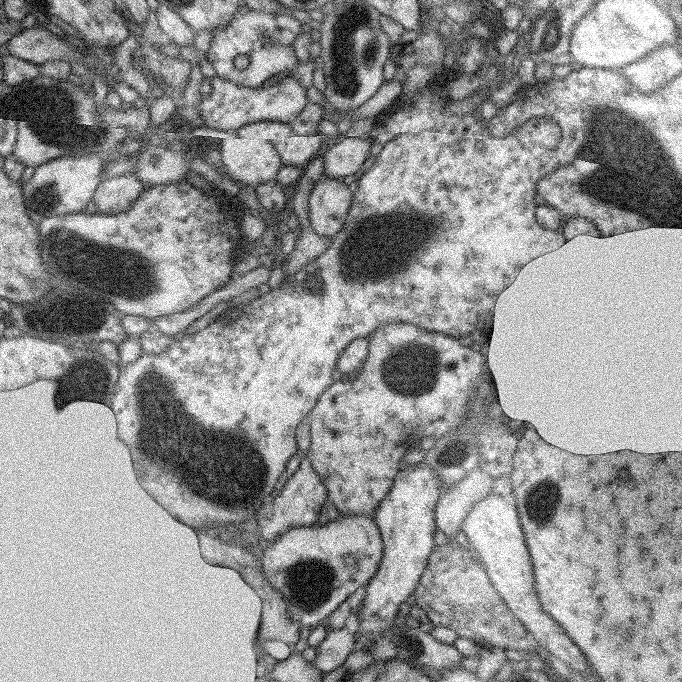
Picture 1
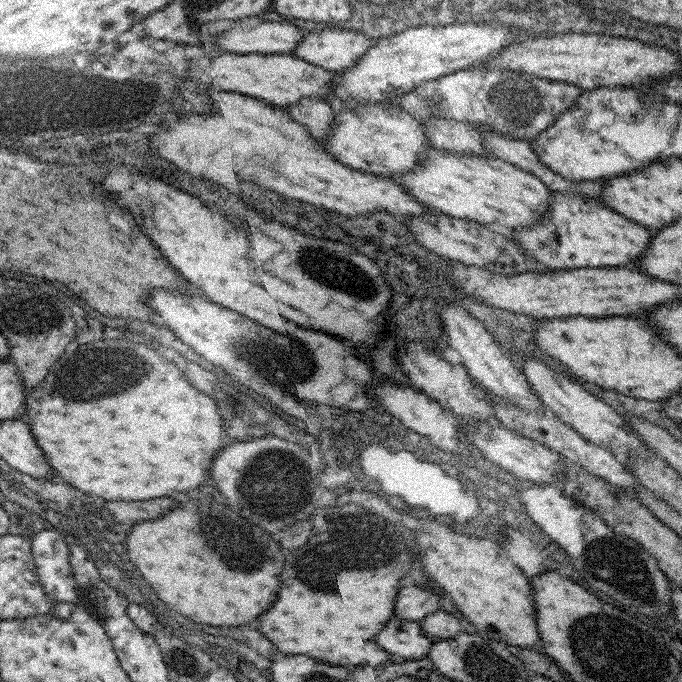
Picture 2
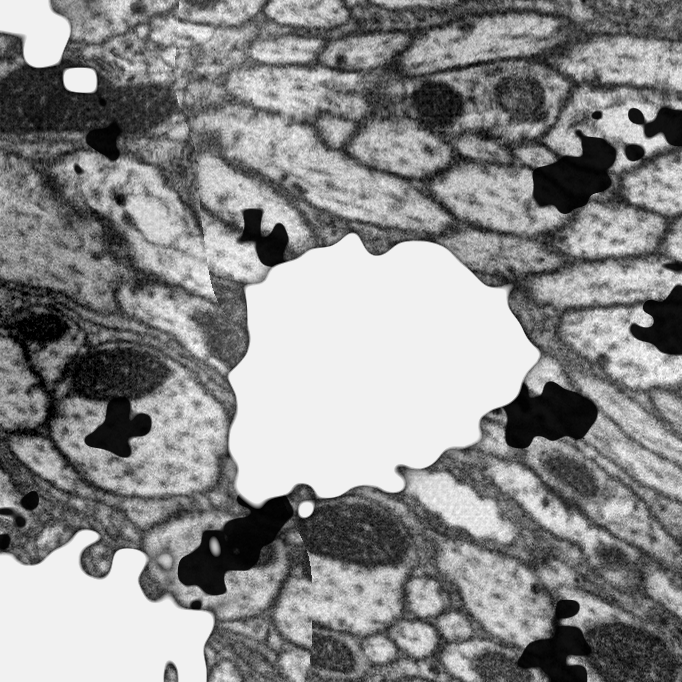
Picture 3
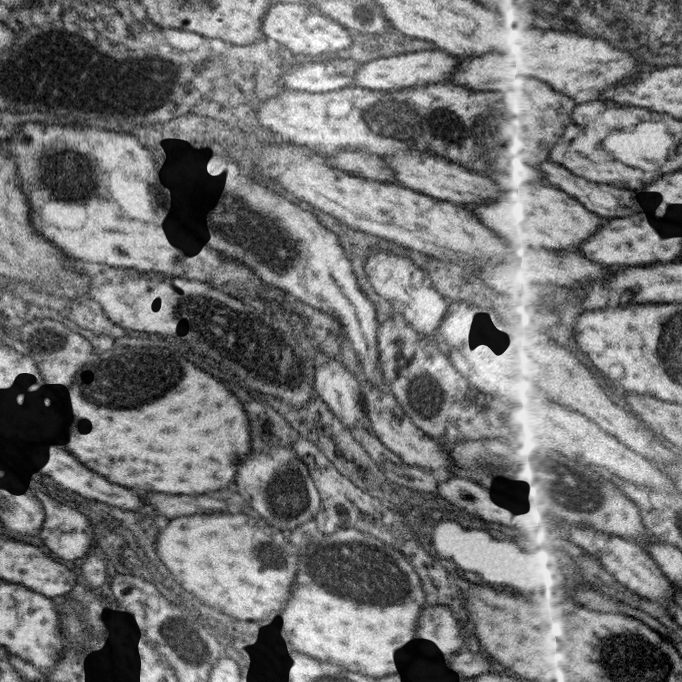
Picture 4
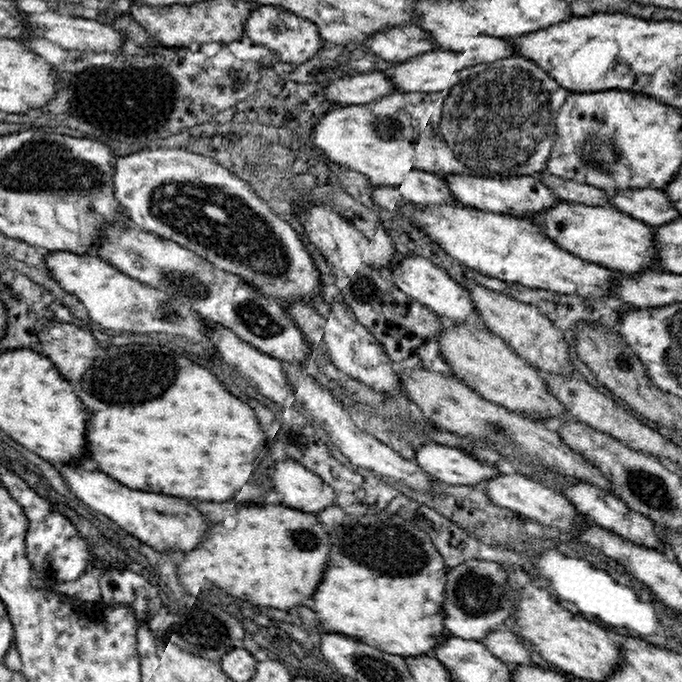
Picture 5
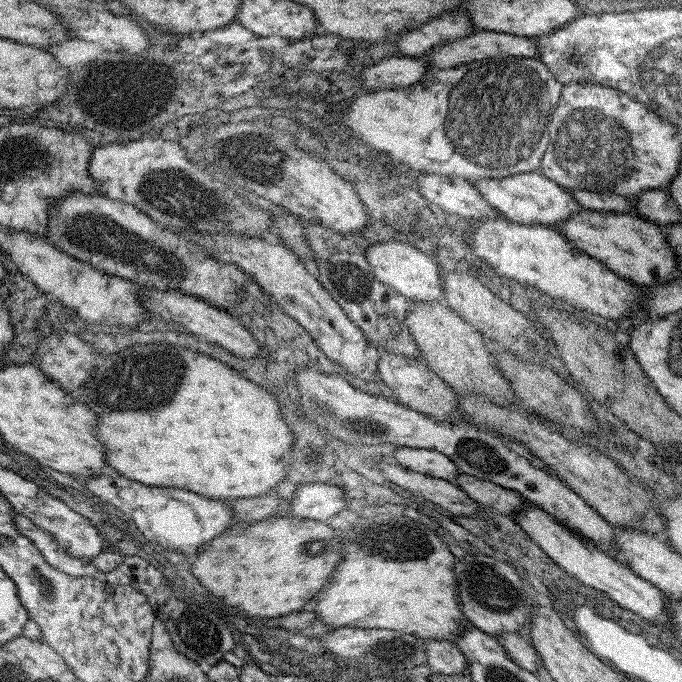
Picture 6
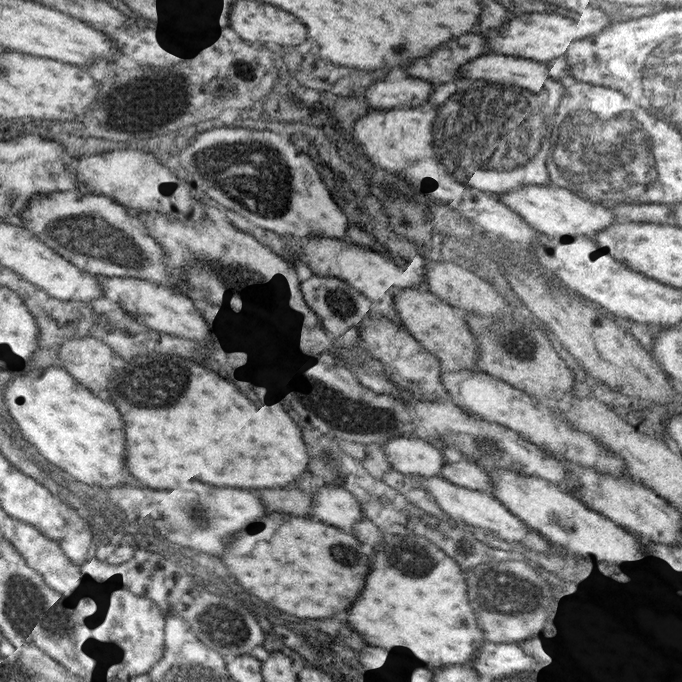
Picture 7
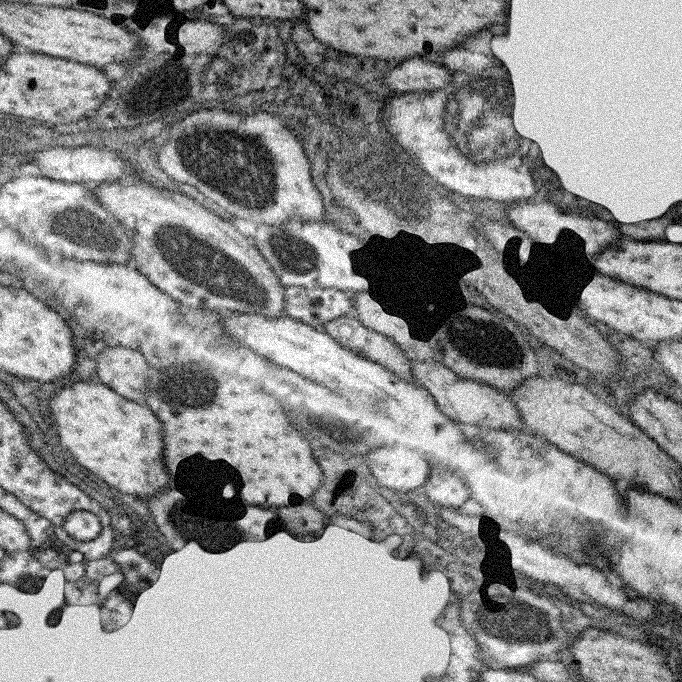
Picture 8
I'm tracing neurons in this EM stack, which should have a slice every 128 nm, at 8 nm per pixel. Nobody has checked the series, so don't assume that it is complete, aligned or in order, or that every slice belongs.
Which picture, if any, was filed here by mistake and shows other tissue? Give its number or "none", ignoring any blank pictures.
1

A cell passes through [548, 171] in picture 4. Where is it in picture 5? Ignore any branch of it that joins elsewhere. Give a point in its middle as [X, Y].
[650, 207]

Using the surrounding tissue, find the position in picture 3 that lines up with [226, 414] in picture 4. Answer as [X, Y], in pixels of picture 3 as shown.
[216, 418]

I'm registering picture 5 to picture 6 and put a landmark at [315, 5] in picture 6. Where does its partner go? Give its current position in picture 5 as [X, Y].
[309, 19]

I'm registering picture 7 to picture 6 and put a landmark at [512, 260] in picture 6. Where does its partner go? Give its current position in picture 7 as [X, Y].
[519, 263]

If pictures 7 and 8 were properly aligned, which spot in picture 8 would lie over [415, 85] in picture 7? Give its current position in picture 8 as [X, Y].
[418, 65]

